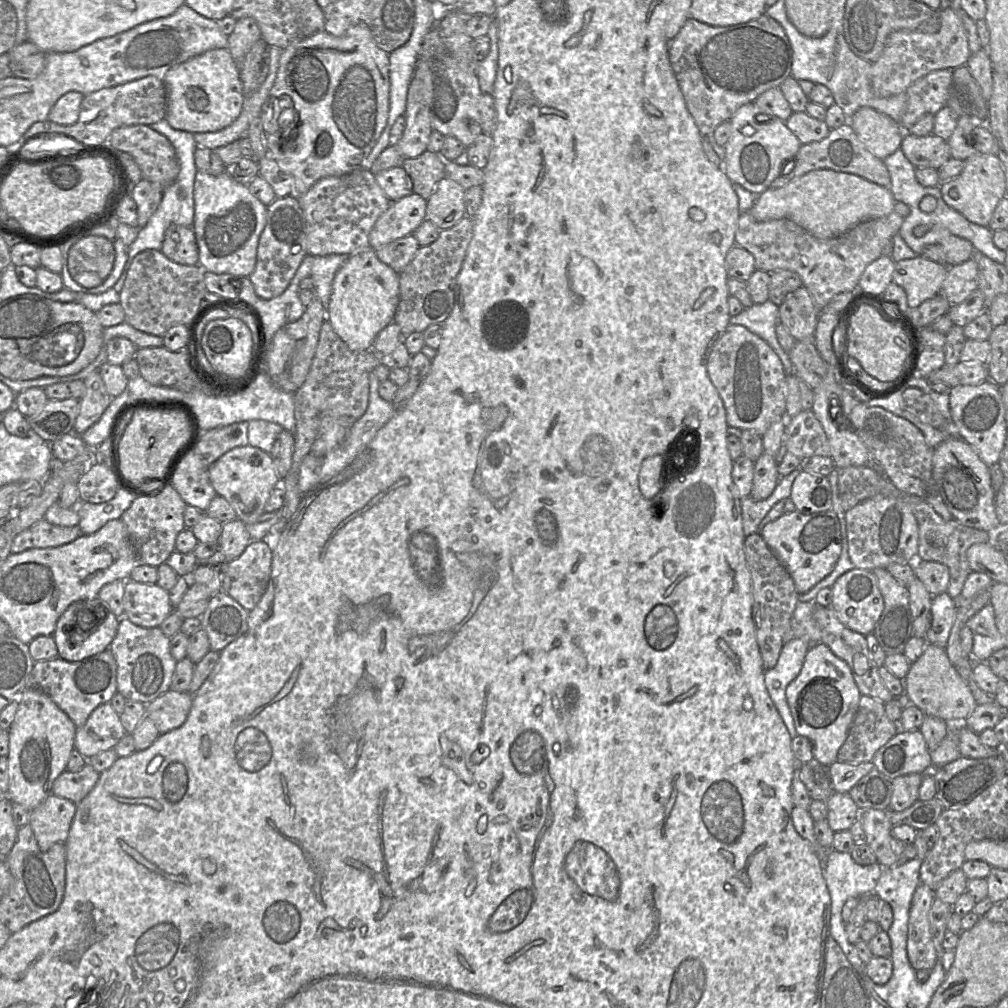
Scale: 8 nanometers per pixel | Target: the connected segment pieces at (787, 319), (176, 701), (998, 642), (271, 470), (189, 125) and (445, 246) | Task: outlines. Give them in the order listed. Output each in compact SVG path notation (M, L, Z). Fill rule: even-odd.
M804 286L789 293L779 306L779 321L796 341L814 341L819 316L820 311Z
M169 690L146 706L146 714L160 734L181 727L189 715L193 696L189 692Z
M990 603L967 620L965 625L973 634L972 652L968 656L969 662L970 659L986 662L992 653L1006 647L1005 640L996 626L994 608Z
M246 445L231 449L209 467L209 478L218 496L224 497L245 524L255 522L275 487L281 484L270 454Z
M216 48L169 69L163 79L167 91L165 119L174 128L191 133L215 132L233 123L244 102L240 64L228 48Z
M465 215L453 227L442 230L433 243L420 246L409 264L399 273L400 296L393 322L400 327L403 337L407 337L413 332L423 333L429 326L443 323L449 317L457 297L457 276L461 270L472 236L473 219Z

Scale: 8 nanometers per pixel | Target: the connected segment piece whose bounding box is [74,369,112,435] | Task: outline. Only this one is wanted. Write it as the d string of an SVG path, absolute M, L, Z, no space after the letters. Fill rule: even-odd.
M100 370L91 372L85 379L86 391L80 401L80 411L74 423L74 433L82 435L96 423L112 401Z

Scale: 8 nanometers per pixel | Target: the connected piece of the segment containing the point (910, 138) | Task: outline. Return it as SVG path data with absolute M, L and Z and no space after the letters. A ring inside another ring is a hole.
M905 133L901 150L916 168L938 170L952 157L947 141L934 134L915 136Z

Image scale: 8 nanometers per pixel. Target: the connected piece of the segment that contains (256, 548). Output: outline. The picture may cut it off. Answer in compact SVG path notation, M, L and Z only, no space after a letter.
M272 539L251 540L244 552L226 566L221 591L250 612L268 586L272 557Z

